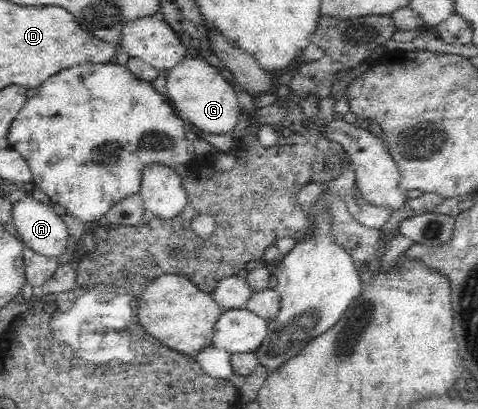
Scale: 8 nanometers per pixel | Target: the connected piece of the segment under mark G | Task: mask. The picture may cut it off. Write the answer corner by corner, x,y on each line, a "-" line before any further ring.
188,54
167,73
167,98
179,118
187,118
192,126
207,135
226,135
234,132
242,116
239,111
238,89
223,78
218,70
198,57

